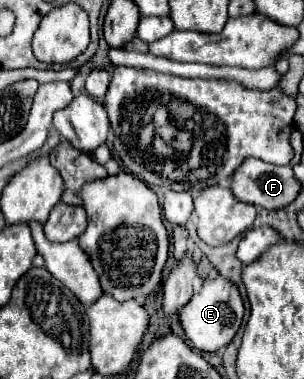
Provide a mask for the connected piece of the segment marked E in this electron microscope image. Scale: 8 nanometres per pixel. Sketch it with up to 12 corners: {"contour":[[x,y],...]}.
{"contour":[[224,277],[204,281],[180,311],[196,349],[230,345],[244,303]]}

